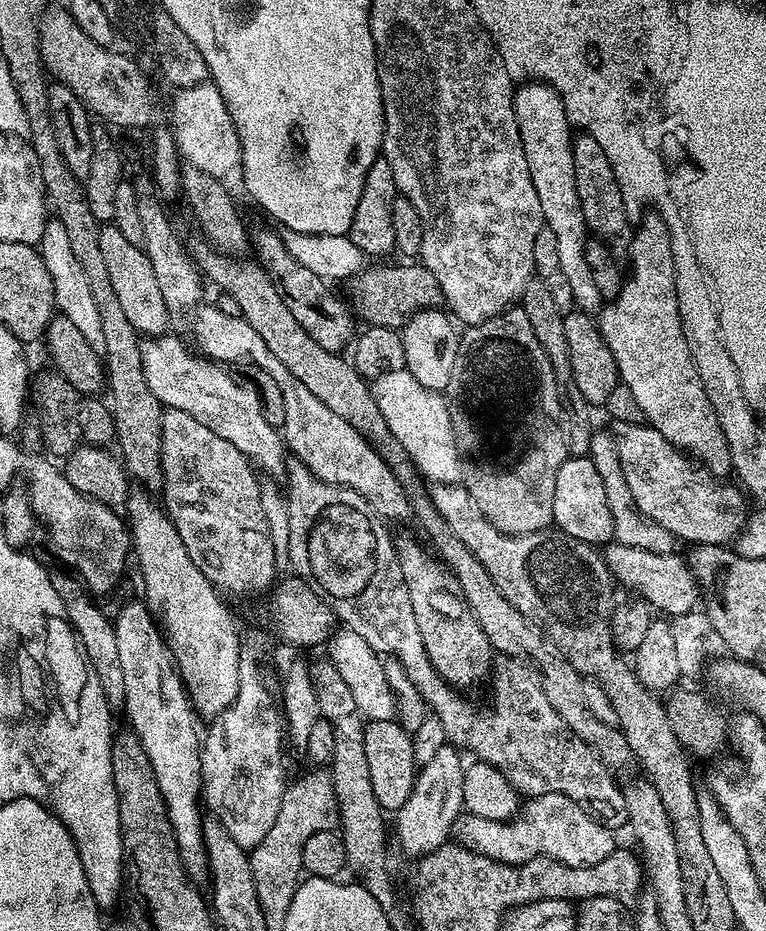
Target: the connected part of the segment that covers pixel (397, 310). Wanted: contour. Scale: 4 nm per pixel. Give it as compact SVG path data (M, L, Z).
M400 263L404 264L388 264L385 268L365 267L364 271L347 281L347 299L350 301L351 311L359 319L361 316L365 325L400 330L414 313L436 310L444 304L444 295L438 286L438 280L423 263Z

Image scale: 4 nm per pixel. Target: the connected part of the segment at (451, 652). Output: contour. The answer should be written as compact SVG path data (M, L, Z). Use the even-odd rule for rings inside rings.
M397 539L395 545L398 566L402 570L402 578L410 594L410 606L414 606L414 622L418 622L418 634L422 634L422 646L426 646L426 654L436 673L457 690L468 690L464 688L472 688L483 680L485 683L494 667L494 649L486 634L482 634L482 626L478 626L478 618L474 618L470 606L465 602L464 595L456 585L455 577L443 563L435 564L424 553L424 548L418 541Z

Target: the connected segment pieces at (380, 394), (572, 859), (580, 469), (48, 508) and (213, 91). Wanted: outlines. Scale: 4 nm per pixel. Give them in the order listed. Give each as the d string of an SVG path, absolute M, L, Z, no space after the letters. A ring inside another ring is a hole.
M406 370L382 374L370 389L378 410L382 410L382 418L386 418L386 426L390 426L394 438L398 438L417 473L460 472L460 455L452 433L450 410L447 399L441 393L422 386L422 382Z
M566 794L533 796L510 820L491 820L490 818L478 818L464 814L454 825L455 843L474 850L486 858L494 858L503 864L514 865L524 864L535 856L549 856L566 866L574 866L575 868L598 866L598 862L602 862L602 858L610 858L610 854L616 851L618 847L618 841L612 836L615 836L613 829L601 824L596 817L591 816L586 810L582 810L582 806L578 806L578 802L566 798Z
M569 455L558 470L558 479L554 482L554 518L552 524L570 538L581 540L583 544L607 546L614 540L614 518L610 518L610 505L606 502L606 486L602 486L594 462L588 456Z
M51 459L48 460L32 460L28 464L26 491L28 500L32 503L32 512L43 527L44 524L48 527L48 536L56 547L58 559L67 558L68 551L72 548L72 536L76 536L76 544L80 549L73 554L72 560L76 563L75 571L79 579L89 593L108 592L119 582L120 575L124 572L124 563L127 560L129 563L130 560L130 536L125 521L107 504L74 490L63 471L57 465L55 468Z
M205 82L189 88L177 88L174 95L170 131L176 141L176 149L180 151L181 161L198 166L198 170L211 176L228 178L240 166L240 139L216 85Z

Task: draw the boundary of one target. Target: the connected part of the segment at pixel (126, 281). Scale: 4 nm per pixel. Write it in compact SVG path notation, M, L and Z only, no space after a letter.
M108 222L98 234L98 247L102 259L106 262L106 274L110 278L110 286L114 286L114 295L126 318L130 318L130 326L134 326L137 334L144 338L163 336L169 331L170 313L162 298L162 290L158 290L158 282L154 278L154 269L150 266L150 258L146 258L143 248L130 246L130 242L122 235L116 225Z

